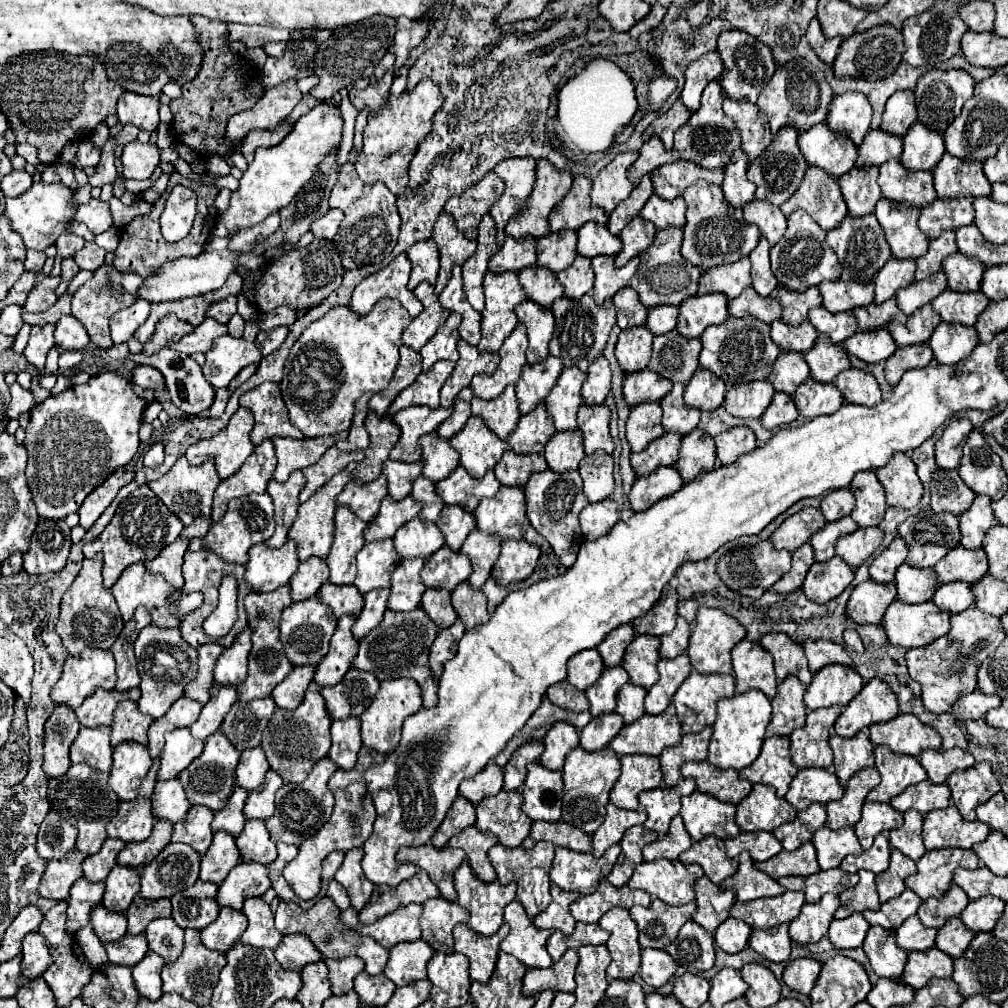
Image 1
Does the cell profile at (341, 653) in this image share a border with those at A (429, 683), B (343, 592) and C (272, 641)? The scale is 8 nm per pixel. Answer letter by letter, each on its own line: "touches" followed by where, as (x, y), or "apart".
A: touches (357, 653)
B: touches (347, 614)
C: apart

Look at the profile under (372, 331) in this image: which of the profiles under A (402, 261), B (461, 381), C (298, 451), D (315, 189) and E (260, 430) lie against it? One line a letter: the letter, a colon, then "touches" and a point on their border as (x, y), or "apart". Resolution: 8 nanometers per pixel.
A: touches (377, 301)
B: apart
C: touches (320, 435)
D: apart
E: touches (288, 412)

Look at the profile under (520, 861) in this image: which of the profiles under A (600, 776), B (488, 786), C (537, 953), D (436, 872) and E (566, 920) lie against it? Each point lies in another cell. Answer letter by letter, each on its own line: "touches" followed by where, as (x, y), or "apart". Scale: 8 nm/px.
A: apart
B: apart
C: touches (524, 908)
D: apart
E: touches (547, 905)

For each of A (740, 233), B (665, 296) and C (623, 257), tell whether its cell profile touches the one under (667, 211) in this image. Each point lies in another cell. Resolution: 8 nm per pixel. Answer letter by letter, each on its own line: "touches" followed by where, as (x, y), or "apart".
A: touches (685, 211)
B: touches (671, 226)
C: touches (649, 221)

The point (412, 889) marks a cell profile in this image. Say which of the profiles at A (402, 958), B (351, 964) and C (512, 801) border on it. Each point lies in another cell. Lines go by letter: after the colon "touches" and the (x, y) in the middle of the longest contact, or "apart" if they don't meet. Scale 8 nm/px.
A: apart
B: apart
C: apart

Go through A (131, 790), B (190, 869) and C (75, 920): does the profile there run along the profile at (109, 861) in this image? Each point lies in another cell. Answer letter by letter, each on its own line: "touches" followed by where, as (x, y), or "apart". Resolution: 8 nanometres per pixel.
A: apart
B: apart
C: touches (93, 880)

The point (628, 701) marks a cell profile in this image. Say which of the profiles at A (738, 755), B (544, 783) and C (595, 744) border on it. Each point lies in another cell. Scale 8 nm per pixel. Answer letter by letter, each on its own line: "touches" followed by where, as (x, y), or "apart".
A: apart
B: apart
C: touches (620, 715)

